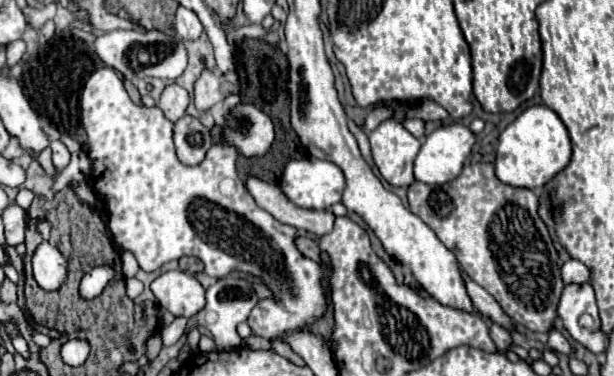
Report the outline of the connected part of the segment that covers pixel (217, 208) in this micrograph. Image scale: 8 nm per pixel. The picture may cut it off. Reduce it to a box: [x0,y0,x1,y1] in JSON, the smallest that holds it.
[80,67,326,339]

